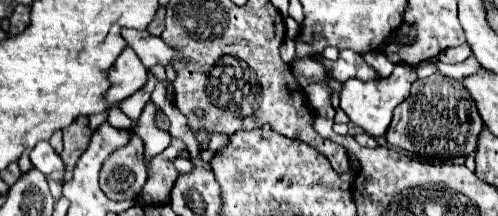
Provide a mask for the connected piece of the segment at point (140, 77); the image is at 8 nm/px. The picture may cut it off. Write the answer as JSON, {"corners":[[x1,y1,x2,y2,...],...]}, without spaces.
{"corners":[[125,48,109,70,109,80,113,80,113,84,105,98,107,102,117,104,147,84,147,68,131,48]]}

